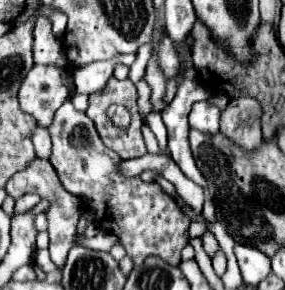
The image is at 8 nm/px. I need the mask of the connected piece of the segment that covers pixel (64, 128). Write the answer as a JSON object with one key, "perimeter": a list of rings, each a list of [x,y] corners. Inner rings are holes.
{"perimeter":[[[66,100],[58,108],[58,112],[54,116],[54,122],[48,128],[48,132],[52,136],[50,164],[58,172],[60,182],[64,184],[64,188],[70,194],[74,194],[74,196],[78,196],[82,200],[82,204],[92,214],[92,218],[98,224],[98,228],[108,230],[108,232],[118,236],[120,244],[126,248],[126,252],[132,258],[134,266],[140,266],[148,256],[158,256],[158,258],[162,258],[164,262],[168,262],[172,266],[180,264],[180,252],[188,244],[187,230],[191,220],[181,212],[177,202],[168,196],[156,182],[144,182],[144,180],[140,180],[140,176],[134,176],[134,178],[122,176],[122,172],[120,172],[122,158],[114,150],[108,150],[102,144],[102,140],[100,140],[100,136],[98,136],[98,132],[94,128],[94,122],[86,114],[78,112],[72,106],[70,100]]]}

